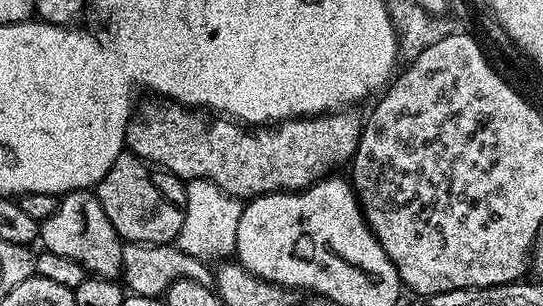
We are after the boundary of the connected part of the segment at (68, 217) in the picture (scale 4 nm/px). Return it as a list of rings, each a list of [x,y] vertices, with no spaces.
[[[74,190],[72,194],[62,195],[53,214],[41,223],[39,238],[41,243],[43,242],[42,249],[48,254],[65,256],[81,264],[84,271],[101,278],[120,277],[124,243],[113,224],[109,224],[109,216],[105,216],[105,208],[101,208],[98,193],[91,190]]]

